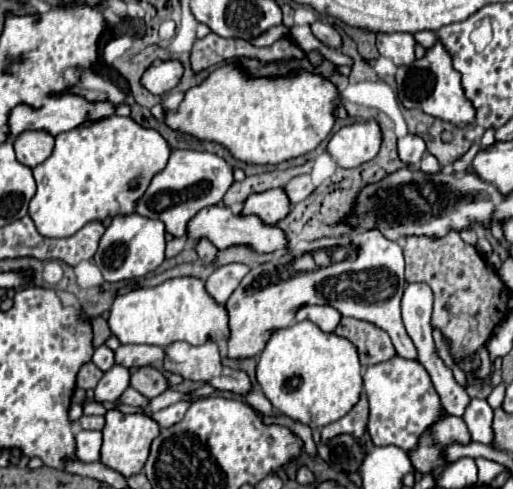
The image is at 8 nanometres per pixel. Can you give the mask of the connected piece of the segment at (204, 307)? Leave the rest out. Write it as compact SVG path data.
M172 278L154 288L138 288L124 296L118 296L112 302L108 316L110 332L120 340L120 344L156 344L168 346L176 340L184 340L190 344L202 344L206 340L226 340L228 338L228 314L224 306L218 306L210 294L204 290L204 282L198 278Z

